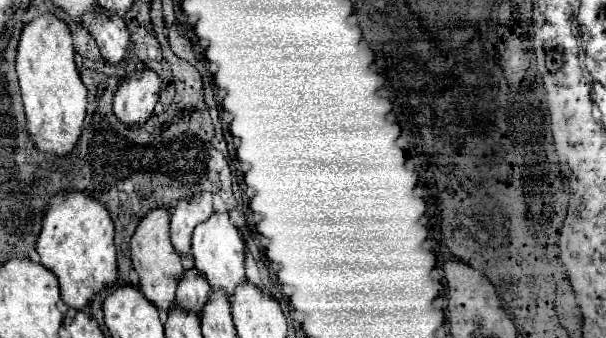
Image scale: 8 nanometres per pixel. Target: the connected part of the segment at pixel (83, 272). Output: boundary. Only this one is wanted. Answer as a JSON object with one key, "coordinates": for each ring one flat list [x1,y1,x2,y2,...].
{"coordinates":[[81,192,57,194,51,198,43,230,37,242,41,264,57,276,61,288,61,300,71,310,83,310,91,304,93,296,113,286,119,278,117,254,113,244,113,222,109,212,91,196]]}

